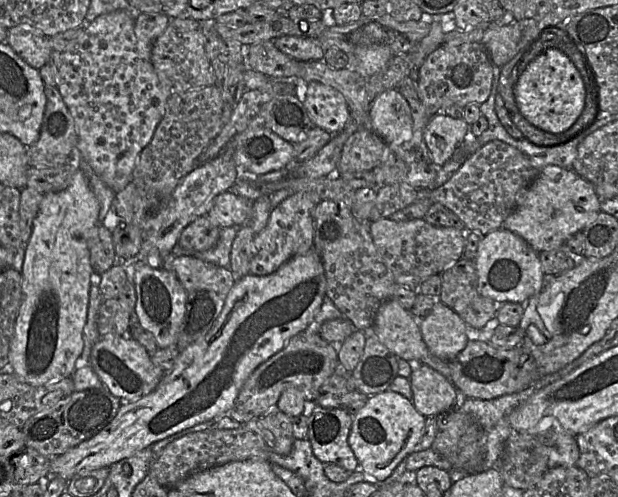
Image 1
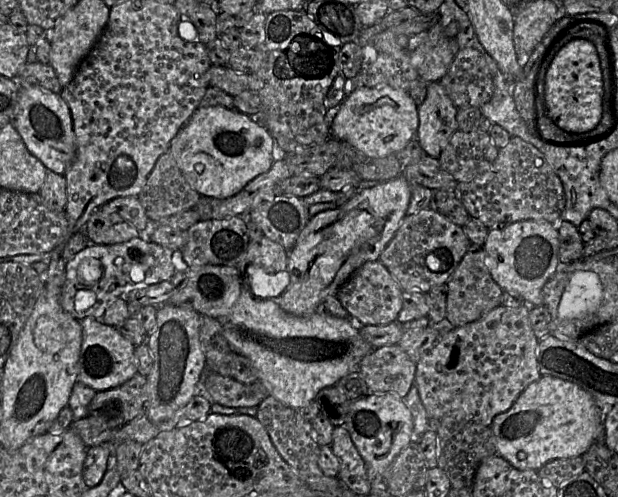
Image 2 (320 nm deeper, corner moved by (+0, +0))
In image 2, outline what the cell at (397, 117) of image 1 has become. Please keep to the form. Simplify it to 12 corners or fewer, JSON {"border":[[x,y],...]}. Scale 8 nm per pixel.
{"border":[[391,86],[350,91],[331,135],[385,158],[416,137],[418,106]]}

